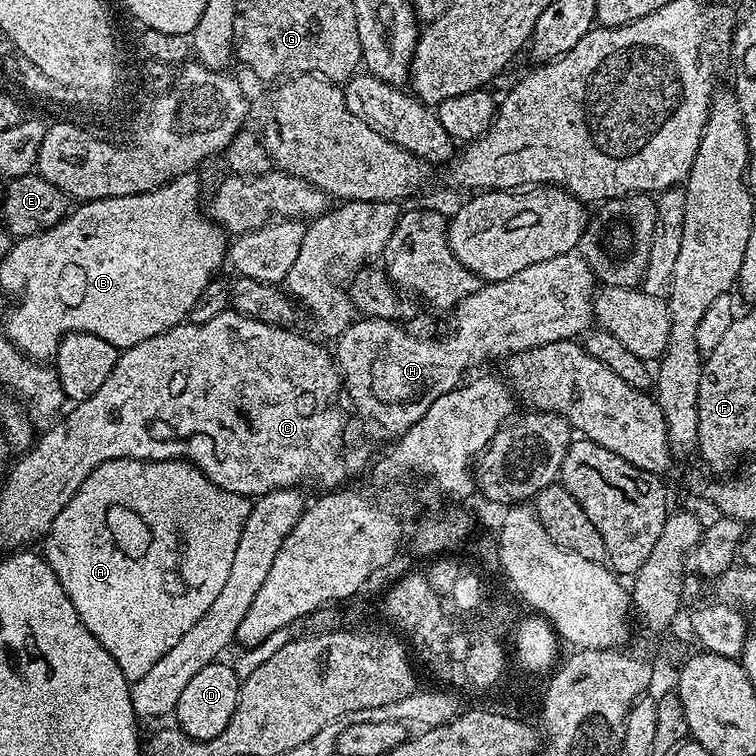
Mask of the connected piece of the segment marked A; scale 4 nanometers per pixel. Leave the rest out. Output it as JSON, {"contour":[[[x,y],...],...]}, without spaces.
{"contour":[[[187,460],[109,462],[95,468],[74,498],[66,502],[55,528],[42,541],[42,555],[74,602],[86,630],[118,662],[125,678],[134,682],[175,646],[218,598],[251,509],[249,497],[214,486]]]}

